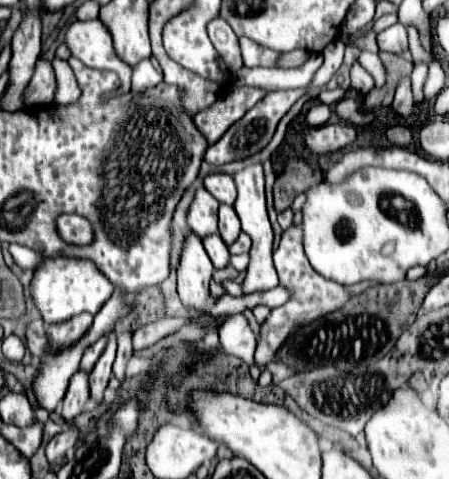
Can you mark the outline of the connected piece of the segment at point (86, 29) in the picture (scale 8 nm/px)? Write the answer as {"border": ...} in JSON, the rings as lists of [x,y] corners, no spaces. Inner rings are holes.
{"border":[[[100,18],[84,22],[76,20],[66,32],[66,44],[72,56],[82,60],[86,66],[98,70],[114,70],[120,76],[122,83],[116,95],[130,92],[132,68],[116,56],[112,36],[108,28],[104,28],[104,22]]]}

